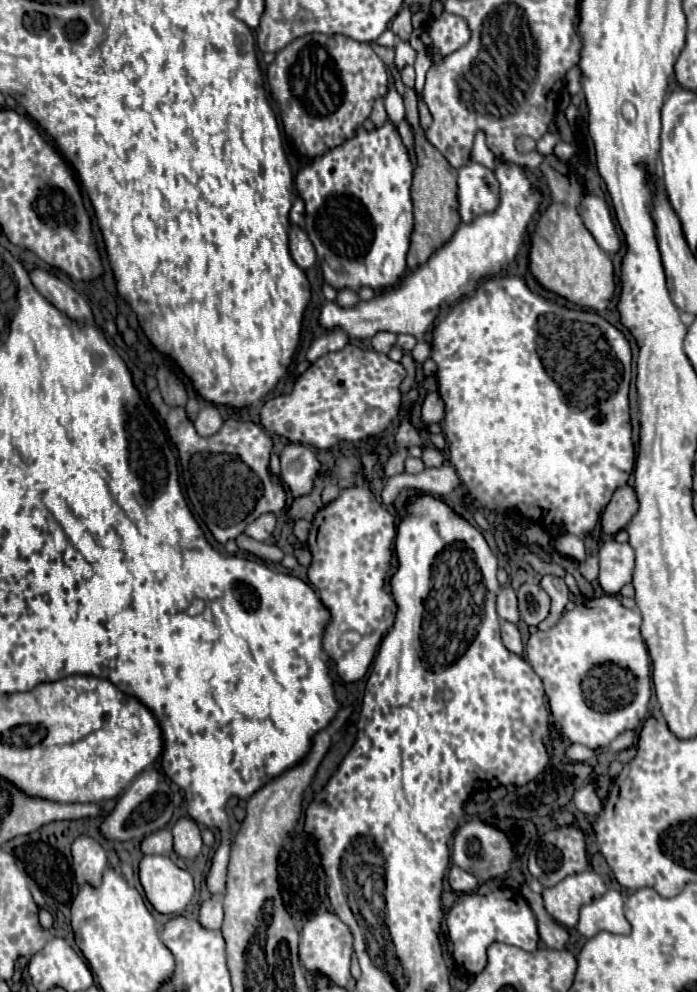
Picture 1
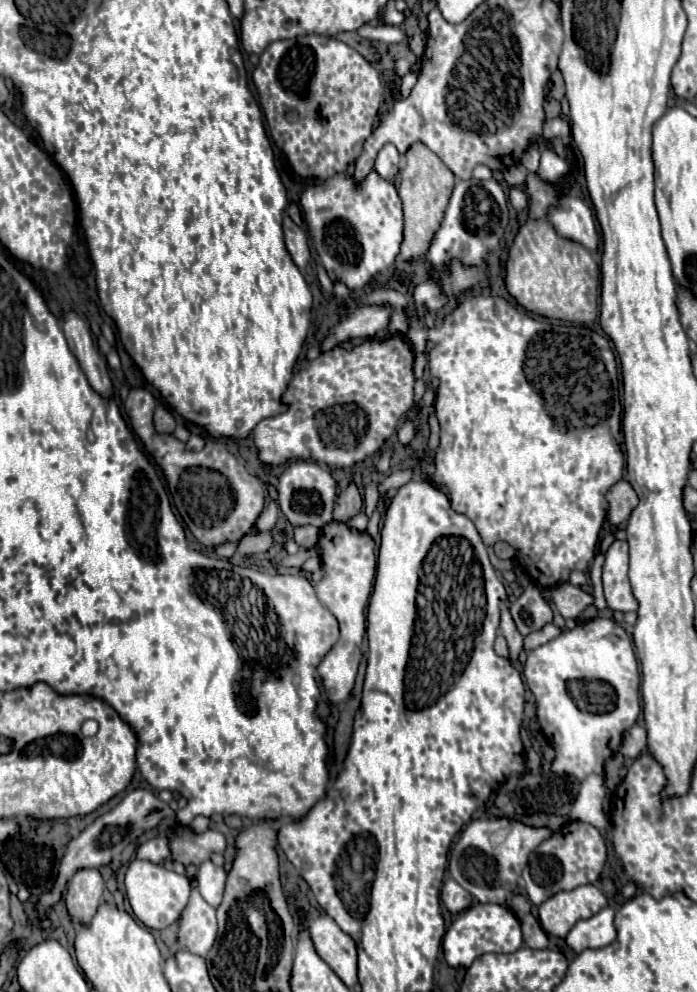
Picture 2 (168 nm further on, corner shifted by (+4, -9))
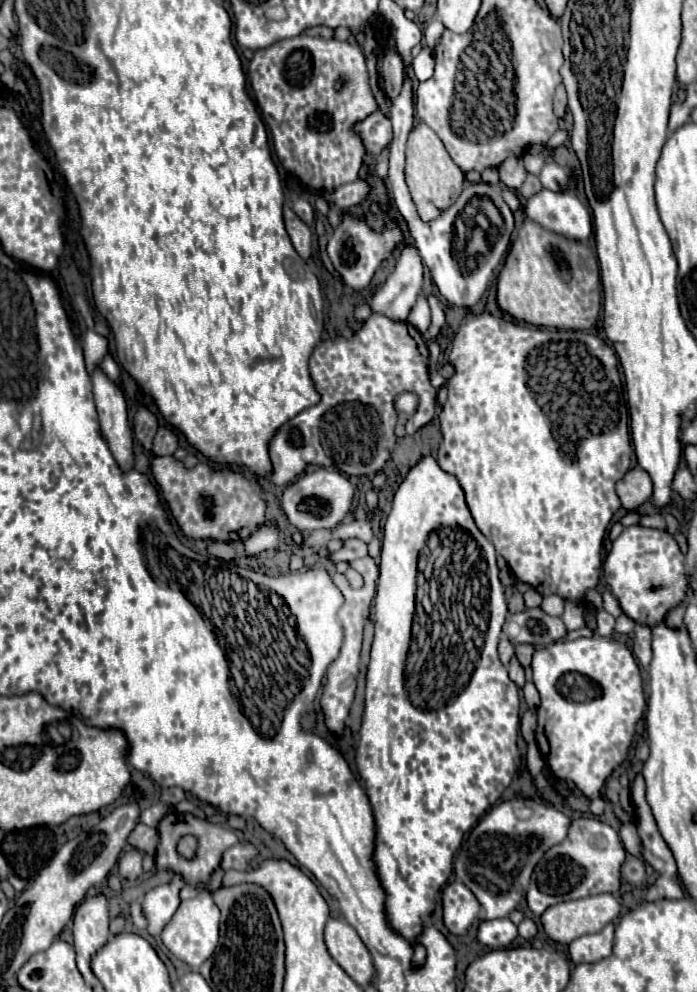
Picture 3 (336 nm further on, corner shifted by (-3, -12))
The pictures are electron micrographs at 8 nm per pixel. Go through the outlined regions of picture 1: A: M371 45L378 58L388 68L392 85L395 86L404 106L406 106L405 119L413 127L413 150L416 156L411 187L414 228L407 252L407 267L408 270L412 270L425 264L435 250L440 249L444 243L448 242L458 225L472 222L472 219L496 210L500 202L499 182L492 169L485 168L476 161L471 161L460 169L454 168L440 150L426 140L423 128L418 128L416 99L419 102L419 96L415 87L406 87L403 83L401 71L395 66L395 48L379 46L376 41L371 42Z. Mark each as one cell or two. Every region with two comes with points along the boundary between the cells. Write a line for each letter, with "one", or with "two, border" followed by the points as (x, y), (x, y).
A: two, border (457, 169), (456, 199), (457, 211), (461, 222)

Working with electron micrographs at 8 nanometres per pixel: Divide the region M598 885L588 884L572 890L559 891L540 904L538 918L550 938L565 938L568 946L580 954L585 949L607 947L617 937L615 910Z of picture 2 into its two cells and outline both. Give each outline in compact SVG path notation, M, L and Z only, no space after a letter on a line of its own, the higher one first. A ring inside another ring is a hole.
M598 885L559 891L540 904L538 918L550 938L565 938L580 919L589 919L609 901Z
M612 904L604 906L589 919L580 919L565 940L568 946L580 954L585 949L601 949L607 947L617 937L615 926L615 910Z

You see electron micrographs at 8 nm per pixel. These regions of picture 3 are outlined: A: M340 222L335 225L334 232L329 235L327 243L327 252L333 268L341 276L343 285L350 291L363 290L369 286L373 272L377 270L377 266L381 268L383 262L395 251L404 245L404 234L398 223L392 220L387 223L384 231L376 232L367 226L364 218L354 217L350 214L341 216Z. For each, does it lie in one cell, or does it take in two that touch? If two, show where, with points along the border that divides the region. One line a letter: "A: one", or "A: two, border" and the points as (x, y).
A: one

